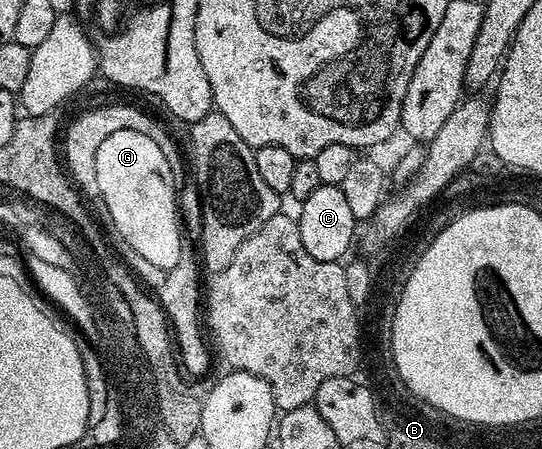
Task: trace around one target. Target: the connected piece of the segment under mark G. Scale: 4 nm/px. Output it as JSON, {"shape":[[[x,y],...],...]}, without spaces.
{"shape":[[[119,130],[99,146],[99,154],[95,154],[95,178],[99,182],[100,198],[109,211],[108,223],[113,223],[128,251],[139,255],[144,263],[166,270],[173,268],[179,262],[183,235],[177,217],[179,183],[163,156],[161,145],[151,142],[147,134]]]}

